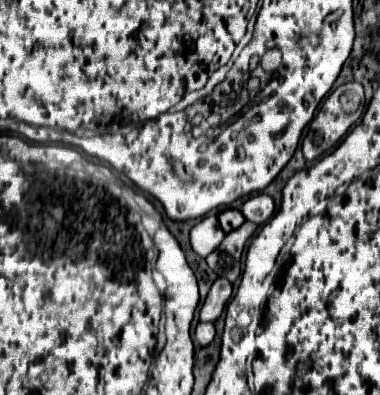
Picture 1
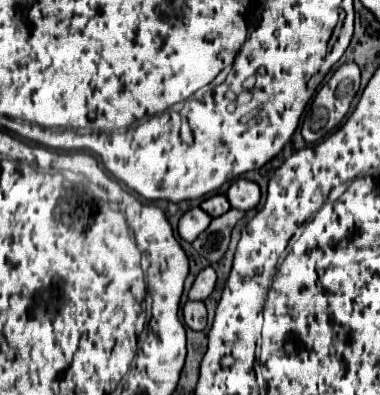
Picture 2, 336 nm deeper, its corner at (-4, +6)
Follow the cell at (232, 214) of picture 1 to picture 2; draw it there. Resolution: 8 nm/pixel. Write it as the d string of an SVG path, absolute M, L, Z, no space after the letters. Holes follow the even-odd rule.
M216 194L216 196L206 198L206 200L200 204L200 208L202 208L204 212L208 212L212 218L216 218L216 216L222 216L224 212L230 210L230 202L228 202L228 198L226 198L224 194Z

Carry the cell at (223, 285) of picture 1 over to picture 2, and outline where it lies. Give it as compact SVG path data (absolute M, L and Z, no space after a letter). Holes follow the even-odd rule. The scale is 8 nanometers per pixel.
M206 266L198 272L190 292L188 292L188 298L190 300L206 300L210 296L210 292L214 290L214 284L216 284L216 272L212 266Z

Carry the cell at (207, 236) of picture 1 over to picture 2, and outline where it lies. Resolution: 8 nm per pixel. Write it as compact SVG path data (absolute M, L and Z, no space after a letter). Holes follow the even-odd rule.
M190 208L186 214L182 214L180 222L178 222L178 234L182 240L192 242L198 238L200 232L204 232L210 224L210 216L202 210L202 208Z

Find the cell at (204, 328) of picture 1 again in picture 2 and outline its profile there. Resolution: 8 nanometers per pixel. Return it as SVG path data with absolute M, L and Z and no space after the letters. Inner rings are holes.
M188 300L182 308L182 316L184 316L184 322L192 330L204 330L204 326L206 326L206 306L204 306L204 302Z

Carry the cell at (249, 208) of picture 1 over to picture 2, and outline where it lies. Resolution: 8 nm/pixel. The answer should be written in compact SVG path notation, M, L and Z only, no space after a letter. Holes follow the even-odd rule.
M238 178L228 188L226 198L228 198L228 202L230 202L232 208L238 208L242 212L248 212L250 208L254 208L258 204L258 200L260 200L260 188L252 180Z

